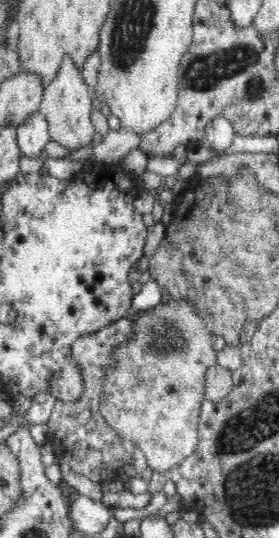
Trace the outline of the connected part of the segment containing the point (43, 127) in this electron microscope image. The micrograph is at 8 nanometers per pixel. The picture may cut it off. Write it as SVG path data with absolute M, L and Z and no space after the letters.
M40 109L31 112L17 127L17 142L21 146L21 157L37 159L50 140L49 125Z

